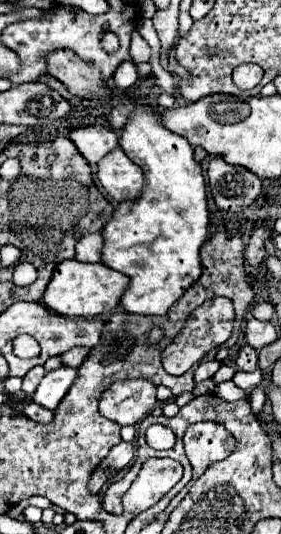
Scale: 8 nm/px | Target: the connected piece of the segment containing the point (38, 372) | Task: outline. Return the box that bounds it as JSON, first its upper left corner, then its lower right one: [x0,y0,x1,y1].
[22,367,46,397]

